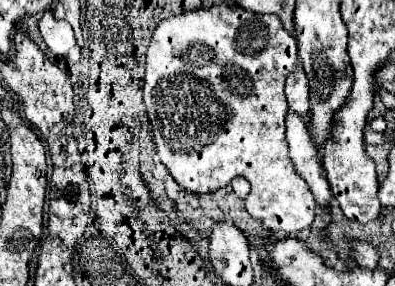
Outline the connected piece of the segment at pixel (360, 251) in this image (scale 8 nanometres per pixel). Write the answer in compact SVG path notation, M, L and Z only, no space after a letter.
M356 242L352 246L352 258L358 262L358 266L362 268L376 268L378 266L378 250L370 244L364 244L364 242Z

